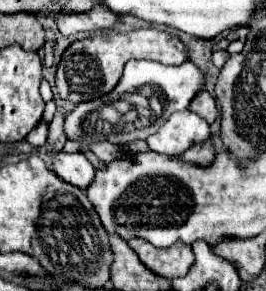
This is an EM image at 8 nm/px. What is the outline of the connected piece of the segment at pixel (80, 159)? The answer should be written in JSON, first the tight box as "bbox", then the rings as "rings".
{"bbox":[53,152,95,188],"rings":[[[59,152],[55,158],[53,158],[53,172],[73,184],[73,186],[79,186],[79,188],[87,188],[95,176],[95,168],[93,164],[81,154],[81,152],[75,152],[75,154],[67,154],[67,152]]]}

